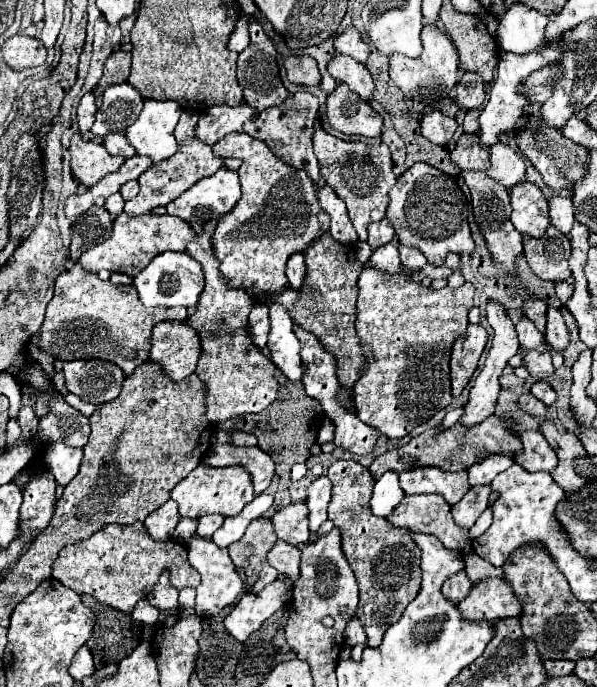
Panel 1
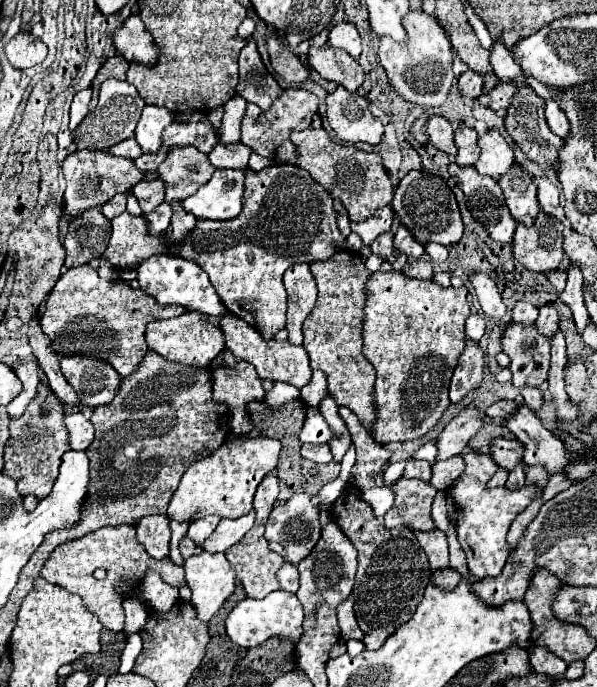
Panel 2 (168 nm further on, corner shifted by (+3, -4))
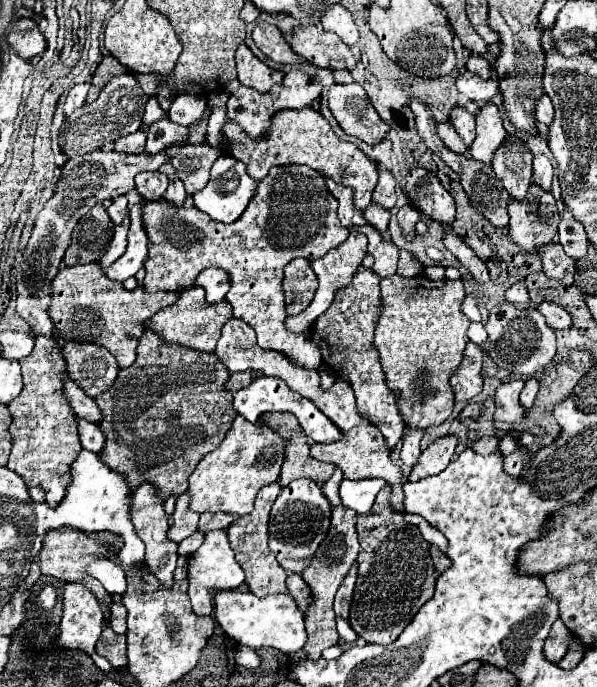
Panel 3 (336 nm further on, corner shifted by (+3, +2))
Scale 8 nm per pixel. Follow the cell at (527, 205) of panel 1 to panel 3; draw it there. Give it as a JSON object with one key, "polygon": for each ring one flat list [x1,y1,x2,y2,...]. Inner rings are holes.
{"polygon":[[508,135,492,159,492,171,514,199,524,199,532,183,532,153,518,135]]}

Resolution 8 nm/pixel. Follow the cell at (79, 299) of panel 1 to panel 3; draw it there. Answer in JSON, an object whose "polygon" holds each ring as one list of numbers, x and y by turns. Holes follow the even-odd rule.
{"polygon":[[96,263,62,267,52,281,50,317,64,341,88,341,106,347,118,361,118,367,130,367,136,359,136,345,144,333,144,323,160,309,172,305,178,293,146,293,142,287,126,291,122,283,106,279]]}

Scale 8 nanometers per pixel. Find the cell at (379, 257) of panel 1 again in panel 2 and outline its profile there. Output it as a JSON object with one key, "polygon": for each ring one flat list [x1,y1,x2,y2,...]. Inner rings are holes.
{"polygon":[[388,231,388,233,382,233,374,243,372,243,372,253,376,253,376,255,380,255,382,259,388,259,392,253,394,253,394,247,392,247,392,233]]}

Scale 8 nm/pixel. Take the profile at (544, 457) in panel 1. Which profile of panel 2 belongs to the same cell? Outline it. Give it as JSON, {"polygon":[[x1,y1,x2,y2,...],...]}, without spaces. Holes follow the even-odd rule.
{"polygon":[[494,439,490,455,502,469,512,471,518,463,524,463,522,461,524,451,526,449,522,449,522,443,518,439]]}

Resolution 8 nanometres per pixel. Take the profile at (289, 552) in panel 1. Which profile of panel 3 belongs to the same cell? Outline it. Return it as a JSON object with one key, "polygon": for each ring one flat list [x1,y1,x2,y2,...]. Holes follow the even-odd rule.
{"polygon":[[288,575,288,591,290,591,290,595,294,597,294,601,296,601,296,605,298,605,298,609,302,611,302,613,306,613,306,607,310,607,310,603,312,603,312,595,310,595,310,587,304,583,304,579,300,577,300,575]]}

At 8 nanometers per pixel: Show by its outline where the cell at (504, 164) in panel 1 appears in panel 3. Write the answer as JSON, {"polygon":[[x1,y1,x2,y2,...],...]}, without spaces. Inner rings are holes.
{"polygon":[[486,103,476,113,476,139,470,147,470,155,476,161,490,163,494,151,502,145,506,137,506,129,502,127,500,111,494,103]]}

